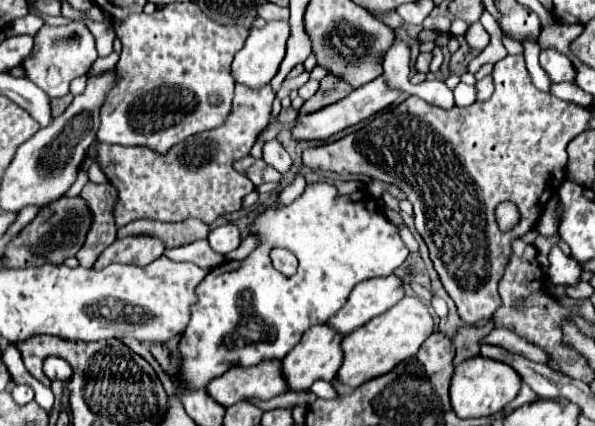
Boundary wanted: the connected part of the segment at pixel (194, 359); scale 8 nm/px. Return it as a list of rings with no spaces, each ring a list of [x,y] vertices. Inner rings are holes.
[[[312,184],[306,186],[304,194],[290,206],[280,210],[274,210],[272,206],[266,208],[266,212],[254,220],[254,226],[258,226],[256,232],[262,236],[262,244],[240,262],[232,260],[216,266],[196,288],[198,302],[192,304],[190,322],[178,342],[176,376],[186,392],[204,388],[230,366],[248,368],[264,360],[282,360],[300,342],[308,328],[324,324],[344,306],[348,294],[358,282],[390,276],[408,256],[408,248],[400,240],[396,226],[386,220],[382,208],[364,190],[351,196],[340,196],[330,184]],[[272,248],[286,248],[296,254],[298,272],[294,276],[284,276],[274,270],[268,256]]]

